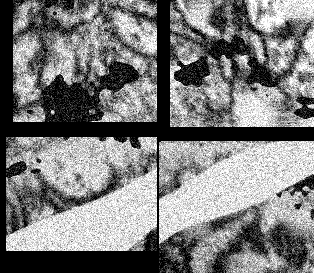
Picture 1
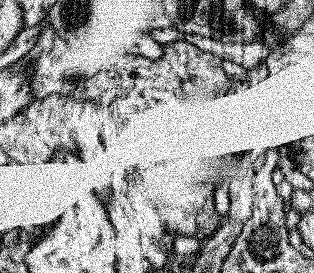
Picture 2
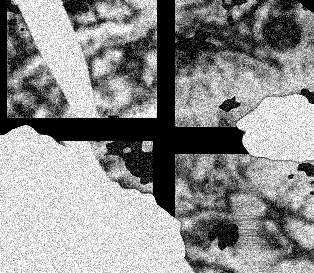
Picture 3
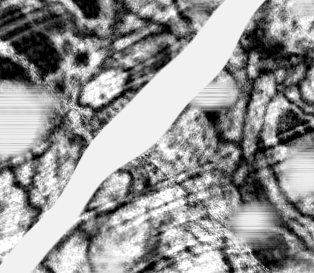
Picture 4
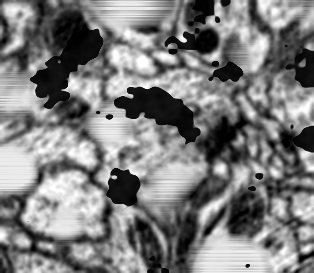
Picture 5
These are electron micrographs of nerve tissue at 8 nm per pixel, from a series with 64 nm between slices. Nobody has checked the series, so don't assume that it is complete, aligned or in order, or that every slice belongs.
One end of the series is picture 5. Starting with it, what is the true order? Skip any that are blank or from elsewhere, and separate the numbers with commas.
5, 2, 1, 4, 3

